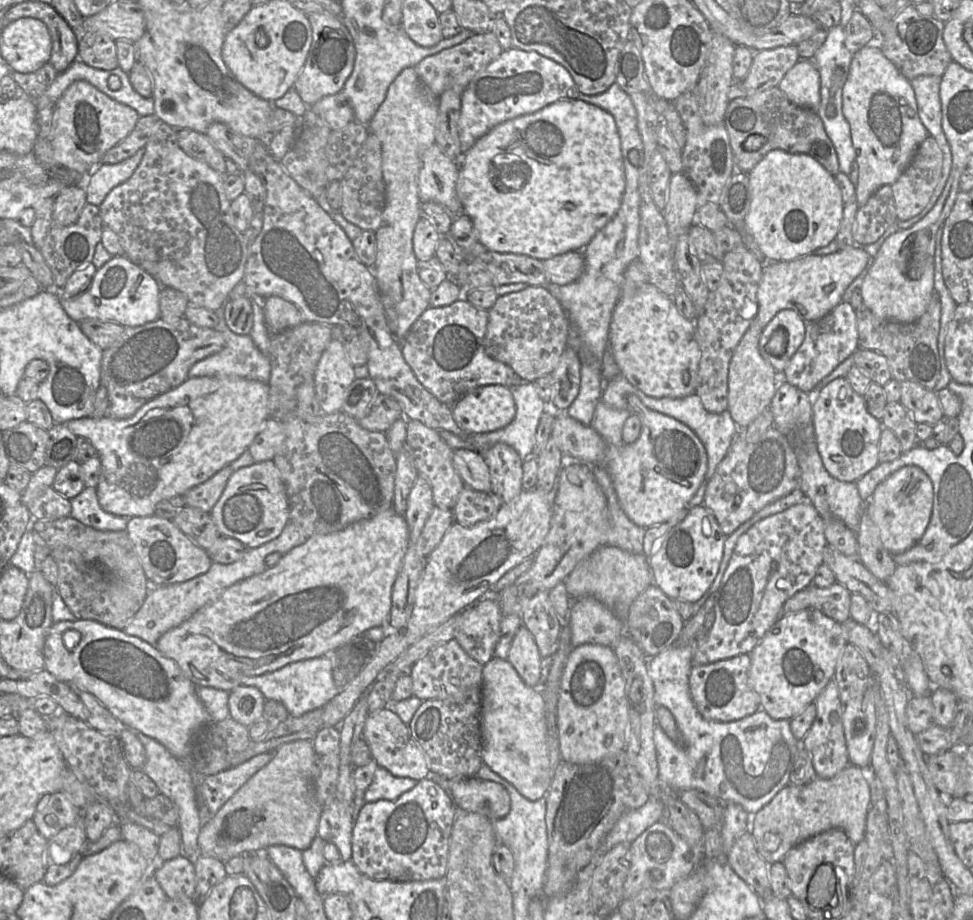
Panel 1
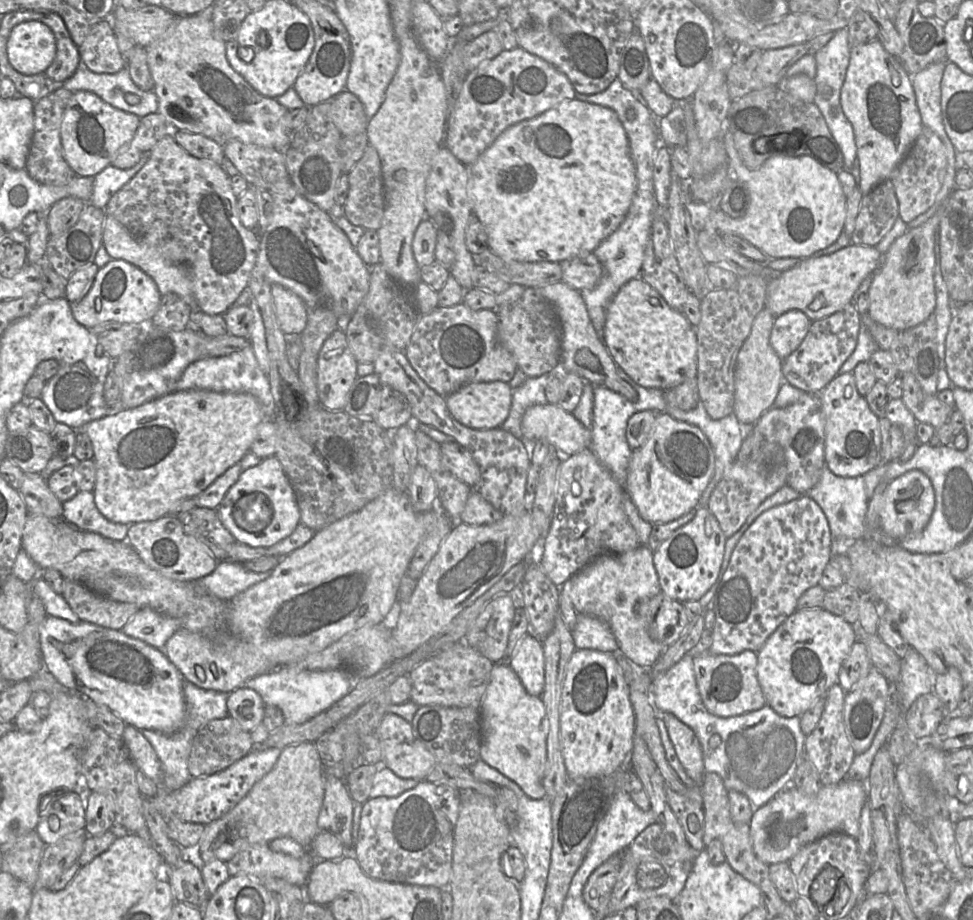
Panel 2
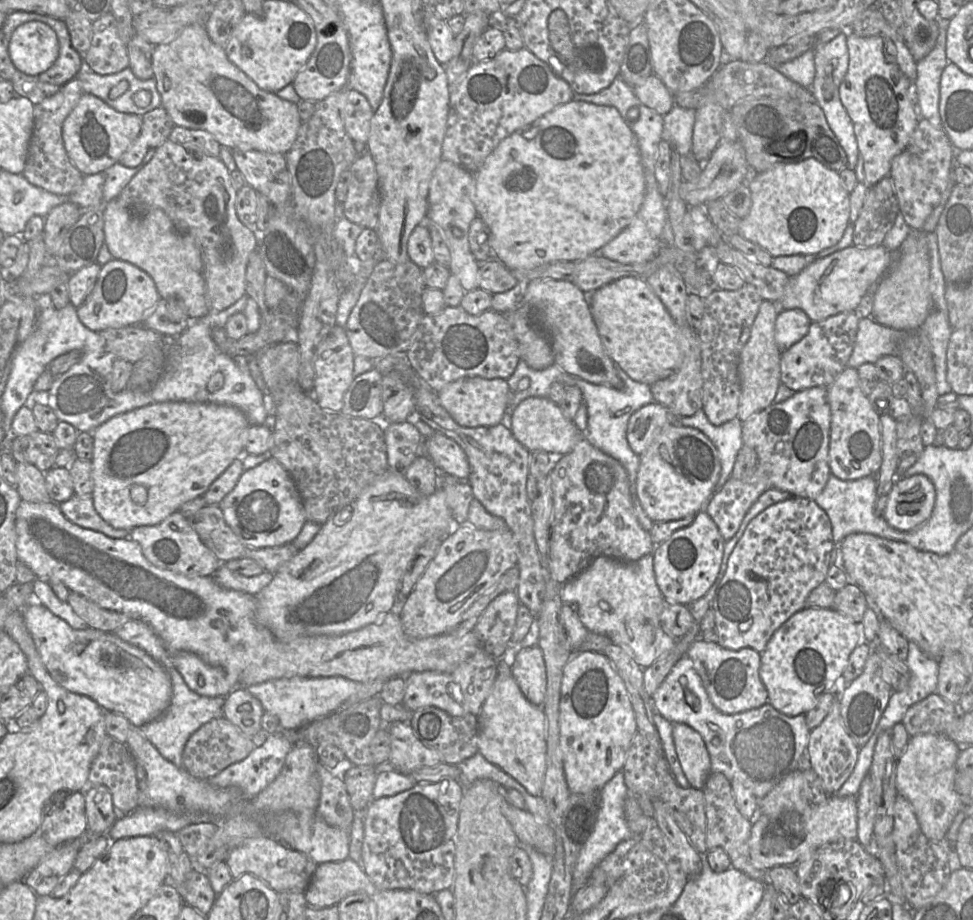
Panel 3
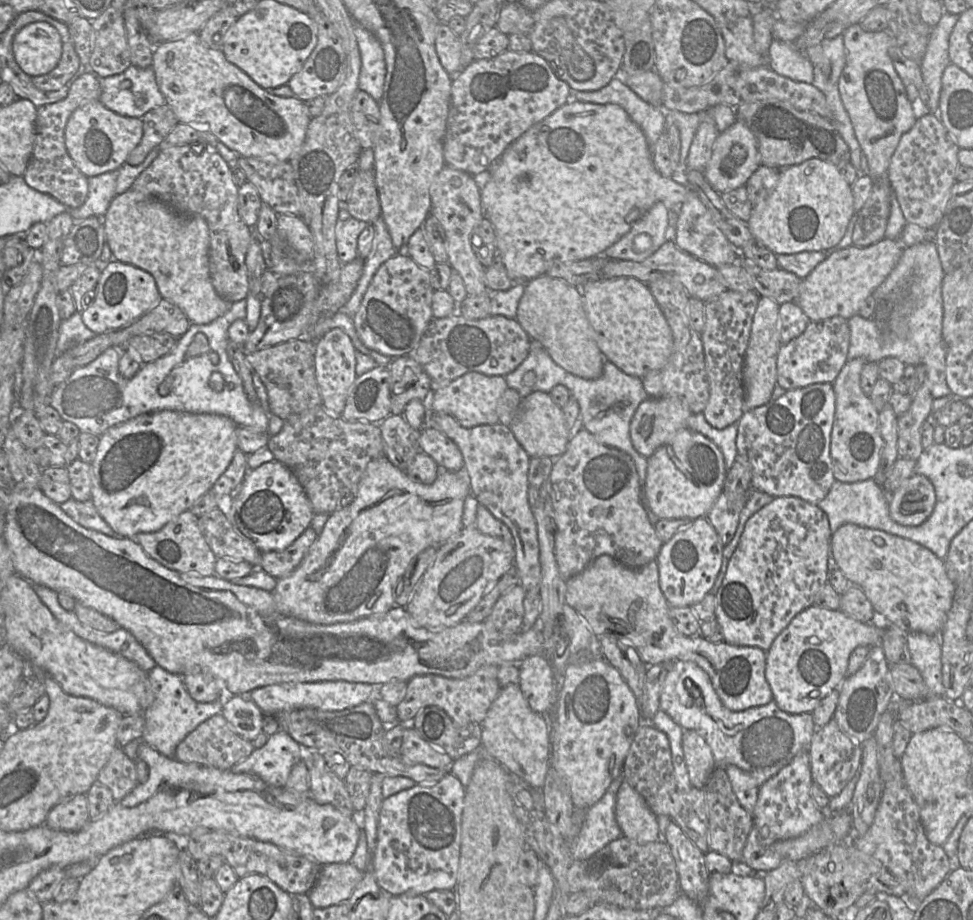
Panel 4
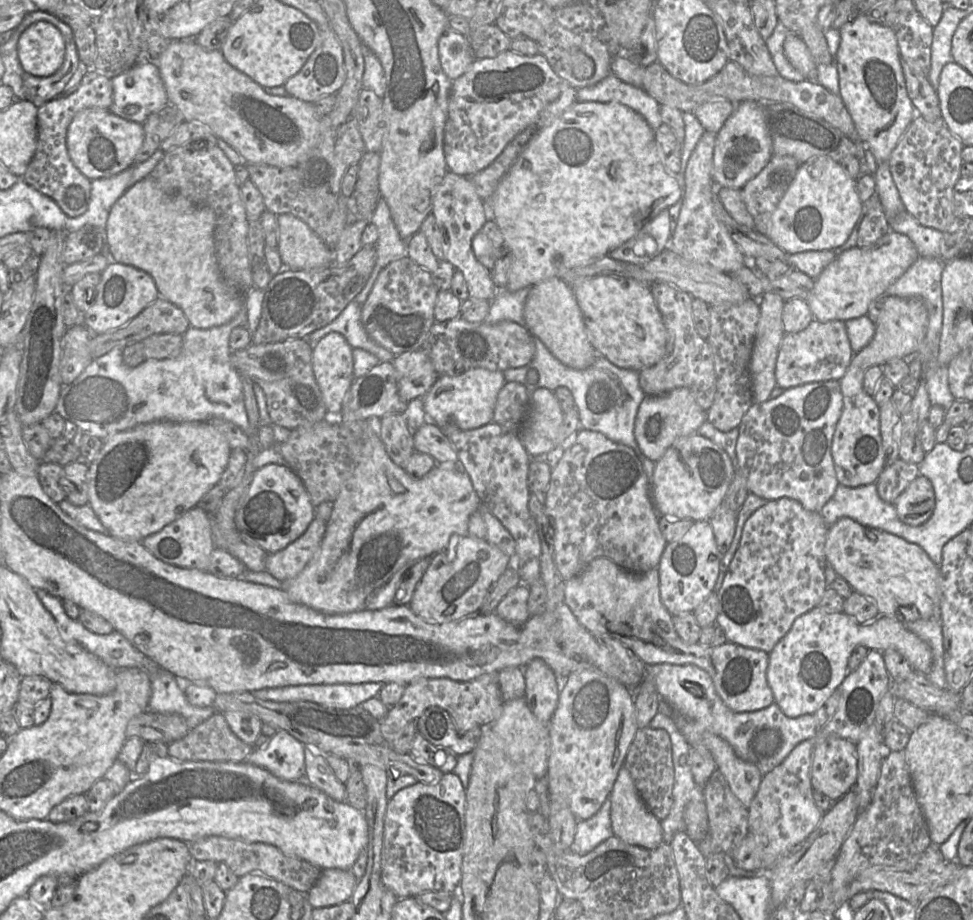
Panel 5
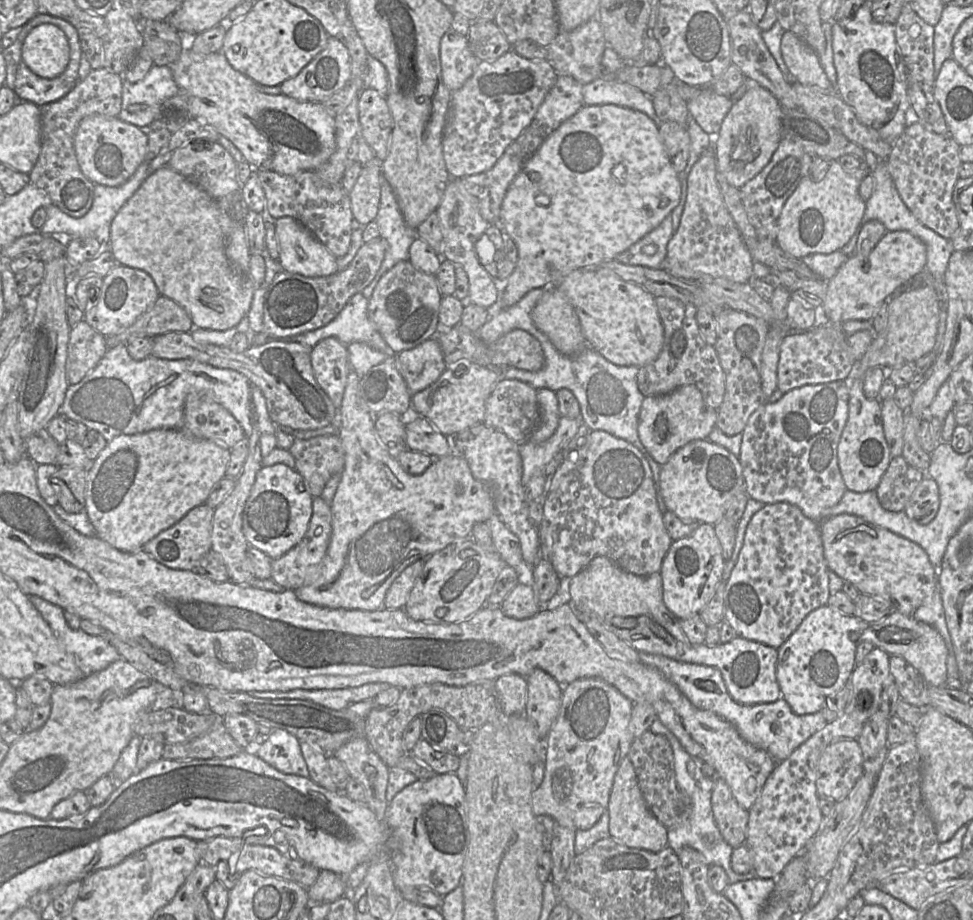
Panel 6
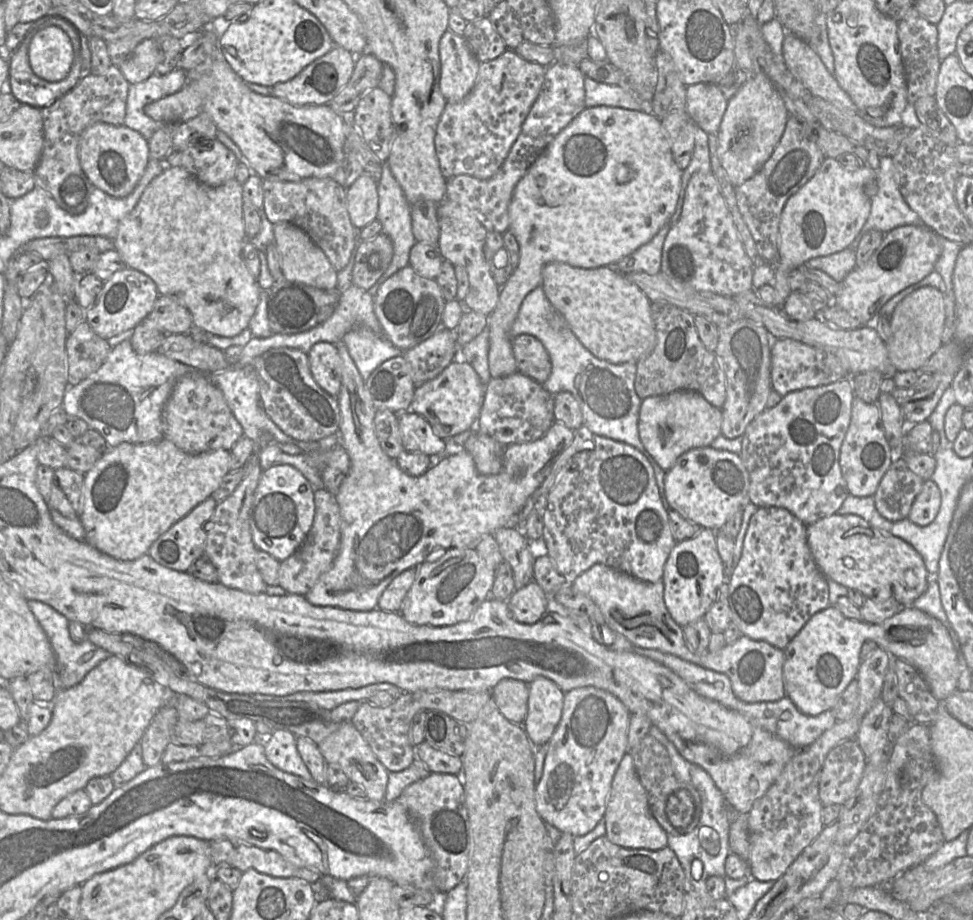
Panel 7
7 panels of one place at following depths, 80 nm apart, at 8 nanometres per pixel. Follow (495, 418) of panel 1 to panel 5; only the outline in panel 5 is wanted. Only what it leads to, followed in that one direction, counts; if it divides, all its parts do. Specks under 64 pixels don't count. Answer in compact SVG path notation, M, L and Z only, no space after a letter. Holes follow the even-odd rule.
M472 368L454 376L439 376L422 398L428 421L439 427L453 422L462 430L478 428L493 422L497 395L505 383L503 372L485 368Z

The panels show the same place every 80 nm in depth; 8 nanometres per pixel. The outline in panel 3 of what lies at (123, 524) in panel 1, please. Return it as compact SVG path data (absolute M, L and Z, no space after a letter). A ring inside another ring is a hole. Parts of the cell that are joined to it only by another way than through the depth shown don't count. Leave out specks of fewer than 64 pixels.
M73 495L65 502L58 504L61 513L72 523L86 529L101 532L111 538L128 538L130 531L116 529L106 523L94 508L90 496Z

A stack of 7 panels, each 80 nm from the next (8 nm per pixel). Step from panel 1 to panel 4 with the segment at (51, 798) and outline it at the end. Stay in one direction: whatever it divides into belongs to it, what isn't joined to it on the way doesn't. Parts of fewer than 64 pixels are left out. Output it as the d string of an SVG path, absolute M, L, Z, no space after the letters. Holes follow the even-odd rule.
M77 794L54 806L45 825L56 831L76 832L90 820L86 794Z

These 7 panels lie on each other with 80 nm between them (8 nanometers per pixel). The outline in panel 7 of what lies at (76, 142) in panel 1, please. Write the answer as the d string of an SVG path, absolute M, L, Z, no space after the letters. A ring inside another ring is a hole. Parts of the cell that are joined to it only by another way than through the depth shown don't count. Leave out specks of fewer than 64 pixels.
M95 123L80 135L78 155L81 167L91 183L105 193L122 198L129 195L142 177L148 161L148 141L125 125Z

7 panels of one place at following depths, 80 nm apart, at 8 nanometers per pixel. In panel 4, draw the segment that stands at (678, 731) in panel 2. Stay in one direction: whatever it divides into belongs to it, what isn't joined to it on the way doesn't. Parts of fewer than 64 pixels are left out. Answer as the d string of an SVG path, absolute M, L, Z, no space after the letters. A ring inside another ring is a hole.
M684 730L682 748L691 785L703 789L716 768L710 746L697 732Z

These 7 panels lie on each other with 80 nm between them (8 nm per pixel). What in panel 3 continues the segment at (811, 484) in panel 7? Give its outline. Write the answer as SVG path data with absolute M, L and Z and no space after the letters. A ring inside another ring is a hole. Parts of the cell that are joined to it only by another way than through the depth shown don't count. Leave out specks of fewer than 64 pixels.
M816 386L803 389L780 402L754 413L742 422L742 441L757 453L757 468L770 480L772 488L791 494L791 497L815 499L825 487L831 469L829 466L829 434L831 410L827 397L827 387Z

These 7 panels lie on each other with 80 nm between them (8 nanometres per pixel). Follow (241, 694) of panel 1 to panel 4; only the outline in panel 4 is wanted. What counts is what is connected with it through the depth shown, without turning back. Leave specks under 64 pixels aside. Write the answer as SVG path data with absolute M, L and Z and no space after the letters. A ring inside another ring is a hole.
M225 695L222 715L240 737L253 741L262 732L264 713L245 695Z

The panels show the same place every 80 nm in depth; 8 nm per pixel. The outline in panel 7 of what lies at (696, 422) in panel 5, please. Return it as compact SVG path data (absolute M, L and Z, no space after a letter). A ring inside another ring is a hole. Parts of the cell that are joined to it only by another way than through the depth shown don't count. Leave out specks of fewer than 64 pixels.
M678 390L669 394L650 396L641 401L639 438L665 472L688 450L710 446L711 442L722 434L721 426L721 409L710 404L695 391Z

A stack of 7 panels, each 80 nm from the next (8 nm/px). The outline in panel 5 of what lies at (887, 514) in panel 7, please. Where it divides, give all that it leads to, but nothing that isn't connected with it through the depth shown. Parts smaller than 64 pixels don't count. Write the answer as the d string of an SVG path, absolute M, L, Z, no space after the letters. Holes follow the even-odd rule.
M898 458L884 467L875 482L880 498L894 504L899 495L918 476L917 464L907 463Z

